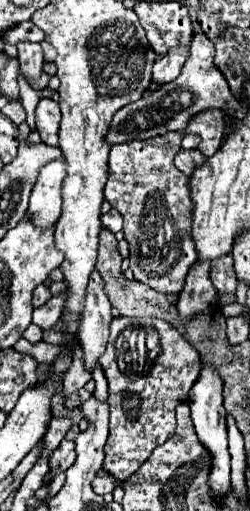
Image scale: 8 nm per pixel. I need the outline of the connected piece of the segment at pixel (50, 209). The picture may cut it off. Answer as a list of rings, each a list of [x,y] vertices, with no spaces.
[[[58,158],[42,166],[34,182],[28,214],[42,228],[52,226],[60,218],[60,208],[62,208],[60,190],[64,176],[66,176],[66,160]]]

